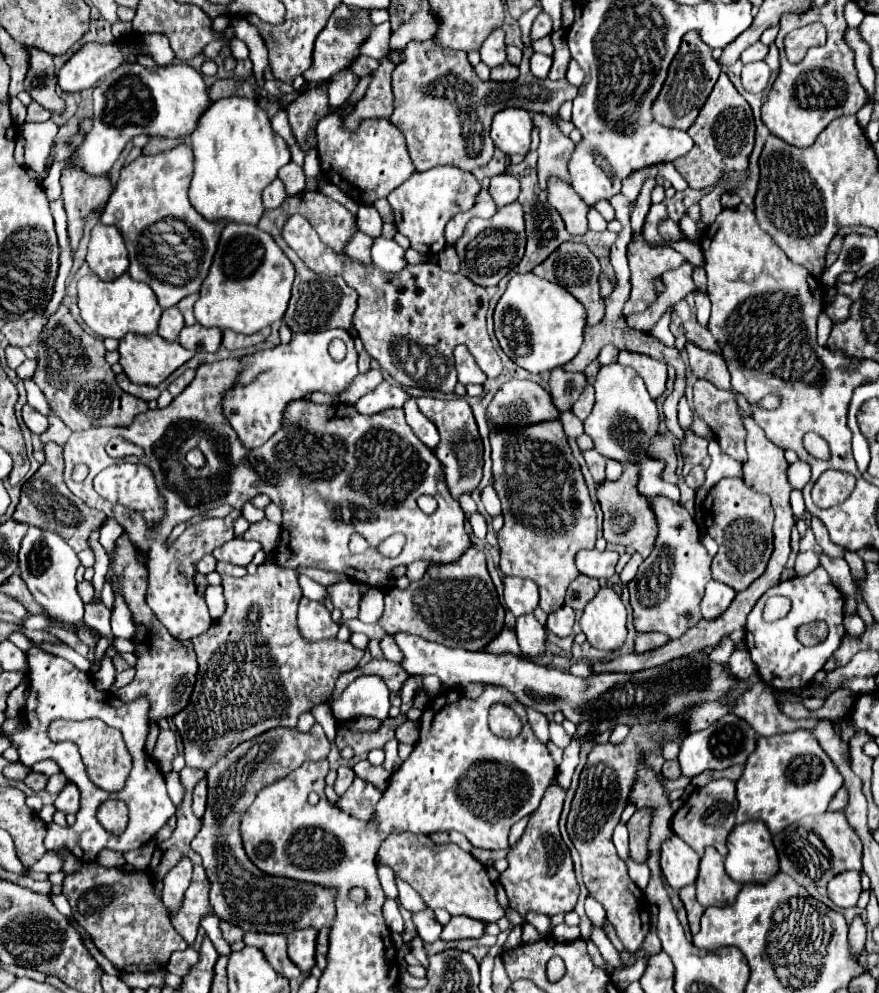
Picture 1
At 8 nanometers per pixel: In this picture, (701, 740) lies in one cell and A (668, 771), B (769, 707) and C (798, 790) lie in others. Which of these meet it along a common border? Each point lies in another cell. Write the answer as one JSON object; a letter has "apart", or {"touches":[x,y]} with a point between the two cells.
{"A":{"touches":[680,766]},"B":{"touches":[745,721]},"C":{"touches":[752,751]}}

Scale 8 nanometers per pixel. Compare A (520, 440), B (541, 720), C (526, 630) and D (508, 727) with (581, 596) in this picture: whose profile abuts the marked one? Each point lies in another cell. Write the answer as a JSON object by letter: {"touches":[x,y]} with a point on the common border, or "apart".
{"A":{"touches":[569,585]},"B":"apart","C":"apart","D":"apart"}

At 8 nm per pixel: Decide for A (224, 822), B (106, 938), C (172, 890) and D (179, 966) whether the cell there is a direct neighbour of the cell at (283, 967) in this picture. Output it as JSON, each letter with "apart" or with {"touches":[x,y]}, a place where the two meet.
{"A":{"touches":[266,932]},"B":"apart","C":"apart","D":"apart"}

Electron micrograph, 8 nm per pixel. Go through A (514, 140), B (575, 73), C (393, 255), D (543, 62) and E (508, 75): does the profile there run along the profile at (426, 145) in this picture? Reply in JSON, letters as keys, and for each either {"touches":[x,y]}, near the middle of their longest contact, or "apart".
{"A":{"touches":[500,111]},"B":{"touches":[571,83]},"C":"apart","D":{"touches":[531,70]},"E":{"touches":[507,81]}}

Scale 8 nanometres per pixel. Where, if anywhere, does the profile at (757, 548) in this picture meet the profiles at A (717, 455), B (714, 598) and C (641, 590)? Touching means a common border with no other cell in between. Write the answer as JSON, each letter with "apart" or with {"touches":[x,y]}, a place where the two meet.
{"A":{"touches":[716,483]},"B":{"touches":[725,583]},"C":{"touches":[710,568]}}

